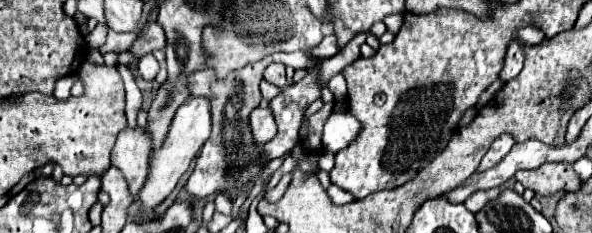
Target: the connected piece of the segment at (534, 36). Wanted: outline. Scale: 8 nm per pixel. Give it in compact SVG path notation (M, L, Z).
M534 25L520 29L518 34L520 38L529 45L538 45L545 39L545 34Z

